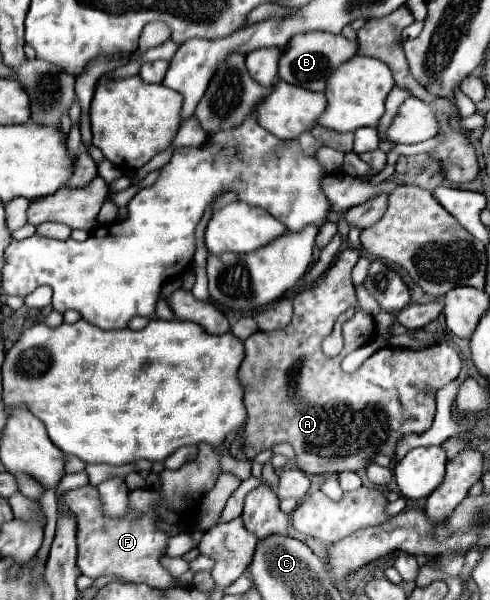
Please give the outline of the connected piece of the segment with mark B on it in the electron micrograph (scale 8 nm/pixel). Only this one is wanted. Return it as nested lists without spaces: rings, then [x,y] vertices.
[[[305,32],[297,34],[289,40],[281,60],[279,60],[279,78],[287,84],[295,84],[313,92],[325,90],[325,78],[345,60],[357,54],[357,42],[349,42],[341,34],[327,34],[327,32]]]

